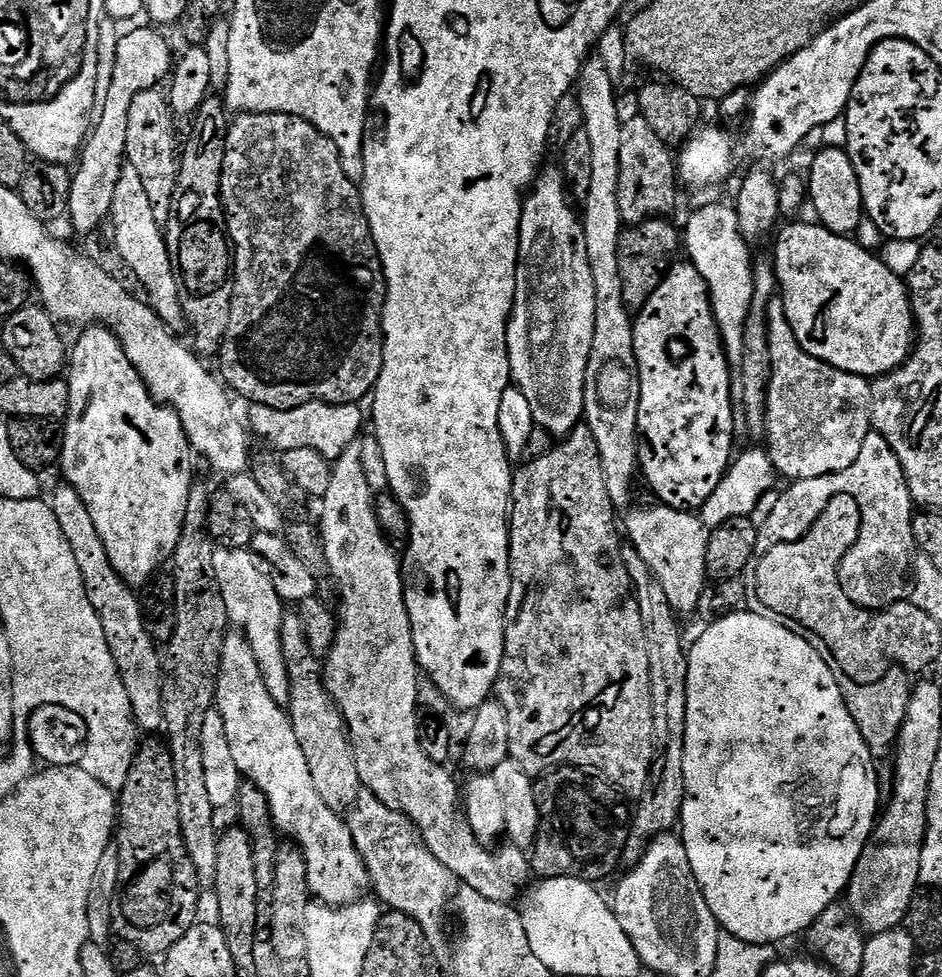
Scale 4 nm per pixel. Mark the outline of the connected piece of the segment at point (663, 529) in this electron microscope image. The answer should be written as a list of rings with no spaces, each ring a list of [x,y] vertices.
[[[640,508],[628,516],[627,539],[642,554],[646,566],[654,570],[658,582],[666,586],[666,598],[677,614],[695,613],[700,595],[706,587],[706,546],[709,529],[692,510],[659,510],[647,512]]]

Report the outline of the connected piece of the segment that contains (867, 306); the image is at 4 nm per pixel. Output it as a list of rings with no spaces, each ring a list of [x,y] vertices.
[[[796,222],[785,223],[775,233],[774,263],[778,296],[784,301],[790,330],[794,330],[794,338],[798,338],[802,350],[838,370],[865,378],[885,376],[901,368],[911,356],[918,336],[907,283],[894,274],[894,270],[890,270],[890,266],[886,266],[876,252],[863,249],[851,235],[839,236],[819,222],[792,223]]]

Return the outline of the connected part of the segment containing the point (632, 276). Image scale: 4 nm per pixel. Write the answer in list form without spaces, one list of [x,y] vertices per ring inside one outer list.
[[[657,218],[641,224],[631,225],[621,235],[618,242],[618,274],[622,274],[622,302],[626,302],[626,310],[638,314],[650,302],[654,290],[663,282],[671,270],[674,257],[672,255],[682,248],[682,232],[671,224],[671,219]]]

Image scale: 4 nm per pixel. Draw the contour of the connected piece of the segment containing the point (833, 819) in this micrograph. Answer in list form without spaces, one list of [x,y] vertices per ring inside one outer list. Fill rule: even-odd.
[[[755,611],[730,614],[726,618],[715,620],[703,629],[705,632],[693,644],[691,641],[688,648],[686,754],[684,755],[686,790],[679,827],[684,828],[682,839],[686,846],[686,854],[690,854],[690,866],[694,870],[694,878],[706,898],[706,906],[710,906],[721,929],[729,932],[734,938],[742,938],[742,942],[776,946],[779,945],[779,940],[788,940],[799,932],[800,935],[807,933],[808,927],[831,904],[837,903],[845,895],[848,885],[852,882],[854,870],[858,866],[858,858],[870,843],[872,832],[876,829],[877,819],[882,812],[882,796],[880,800],[880,776],[876,773],[877,757],[870,754],[858,730],[844,701],[841,681],[833,665],[826,659],[825,653],[807,635],[793,630],[787,623],[771,615]]]

